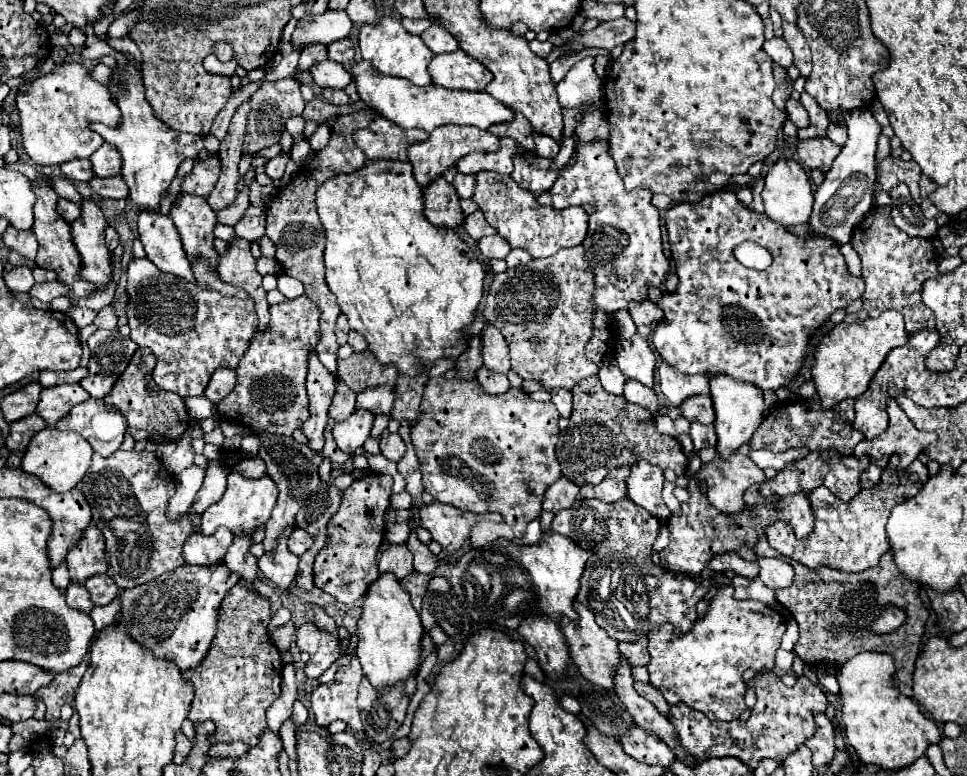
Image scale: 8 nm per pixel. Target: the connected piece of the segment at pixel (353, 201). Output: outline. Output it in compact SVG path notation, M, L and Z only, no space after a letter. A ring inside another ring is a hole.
M366 160L366 164L350 174L338 174L332 180L326 180L318 192L316 192L316 204L318 204L318 216L326 228L326 250L324 250L324 262L326 262L326 282L328 288L338 296L338 306L340 310L348 316L350 328L364 334L368 340L368 348L376 354L376 358L386 366L394 364L398 372L406 372L408 376L416 376L420 372L420 364L434 364L438 358L448 358L448 356L460 356L466 350L466 334L462 332L476 314L476 308L482 300L482 282L484 282L484 268L474 256L474 252L468 248L464 240L458 238L458 234L450 228L440 228L434 226L426 220L422 214L422 188L416 184L412 166L408 162L400 160Z

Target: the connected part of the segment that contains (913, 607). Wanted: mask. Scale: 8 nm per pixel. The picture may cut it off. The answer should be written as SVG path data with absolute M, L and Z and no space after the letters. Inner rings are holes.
M766 534L760 536L756 544L758 554L780 556L794 566L794 584L790 588L776 590L776 600L794 616L800 628L800 638L794 644L794 652L808 664L824 664L842 666L848 658L856 656L862 650L880 650L894 656L896 662L896 682L902 694L912 696L912 674L914 662L920 652L920 642L924 636L924 624L928 620L928 610L920 600L920 584L908 580L894 564L894 554L886 552L880 558L876 568L864 570L860 574L848 574L842 570L834 570L828 566L820 566L818 570L808 570L808 566L778 554L766 540ZM884 604L894 604L906 610L908 620L904 626L894 630L892 634L876 636L868 630L868 624L880 614Z

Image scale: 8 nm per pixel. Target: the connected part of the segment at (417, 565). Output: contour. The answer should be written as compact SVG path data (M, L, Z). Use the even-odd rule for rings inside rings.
M410 522L412 534L408 538L408 550L414 554L414 570L416 572L428 572L432 574L438 566L440 566L440 558L436 554L432 554L418 538L414 532L414 522Z

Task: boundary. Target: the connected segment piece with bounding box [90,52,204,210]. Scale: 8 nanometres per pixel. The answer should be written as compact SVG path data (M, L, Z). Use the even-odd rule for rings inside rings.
M124 52L124 56L126 56L126 66L122 68L116 64L116 68L110 74L110 82L108 82L110 94L122 112L122 120L114 128L100 124L100 122L92 122L90 128L102 134L106 142L112 142L120 150L120 156L124 158L122 176L128 182L130 200L136 202L140 210L154 210L158 208L162 194L174 180L178 166L188 158L196 160L198 154L204 150L204 140L196 134L176 132L154 116L152 106L144 98L146 88L142 82L142 72L136 68L132 54Z

